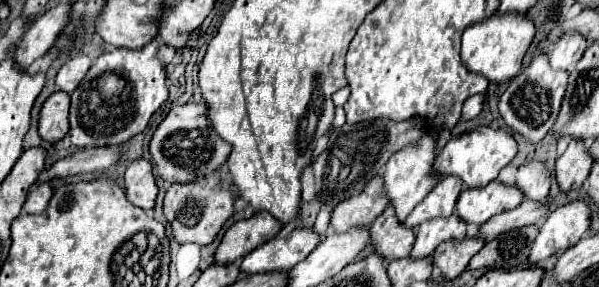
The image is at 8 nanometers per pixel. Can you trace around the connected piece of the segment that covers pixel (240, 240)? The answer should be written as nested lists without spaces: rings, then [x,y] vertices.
[[[256,212],[246,220],[238,220],[226,230],[216,250],[216,262],[220,264],[238,262],[248,252],[274,238],[282,230],[282,226],[284,224],[276,222],[276,218],[268,212]]]

